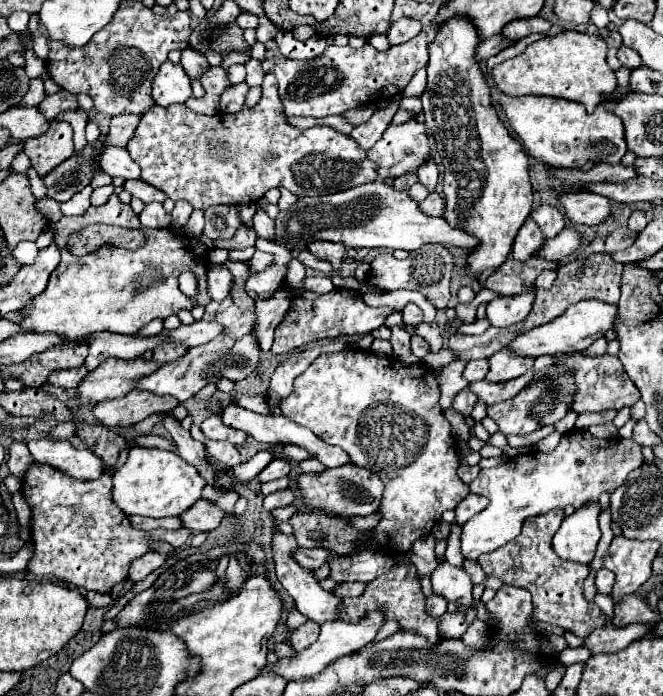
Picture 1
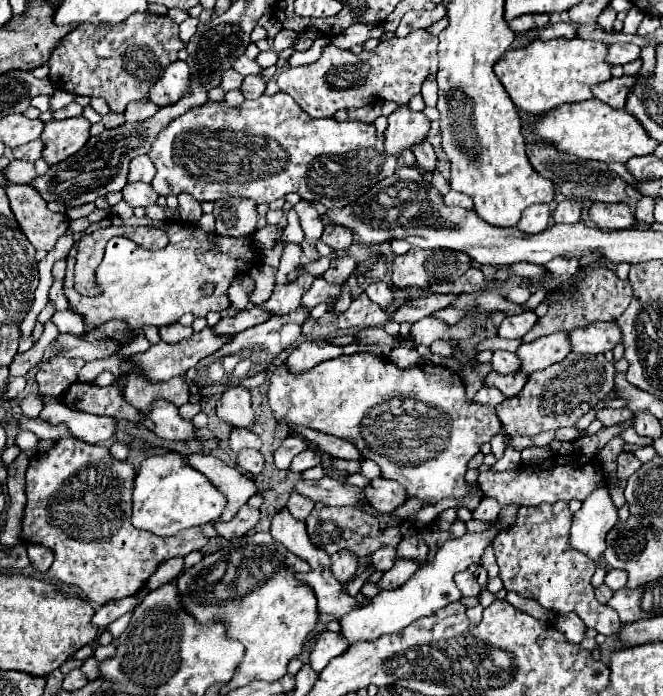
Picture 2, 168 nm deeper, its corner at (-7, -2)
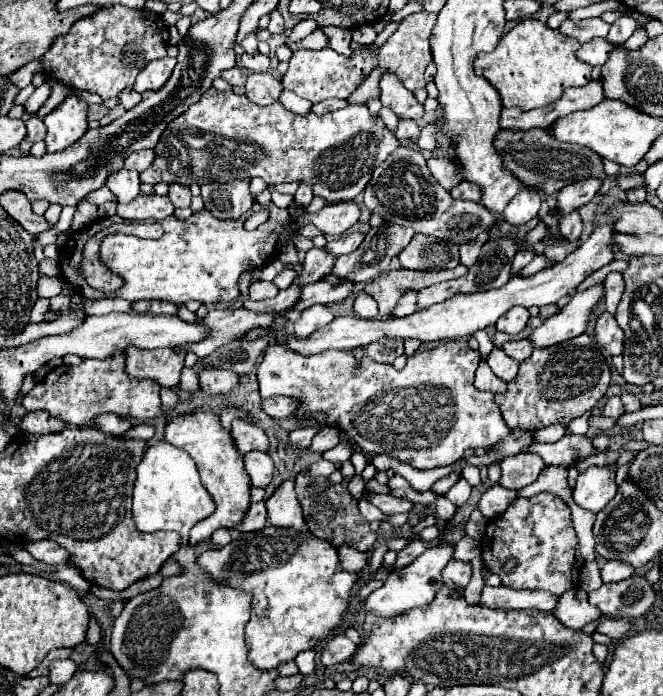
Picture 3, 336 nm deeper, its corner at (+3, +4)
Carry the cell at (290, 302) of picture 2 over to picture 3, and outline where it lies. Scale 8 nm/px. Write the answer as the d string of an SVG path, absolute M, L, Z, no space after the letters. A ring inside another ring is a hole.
M312 248L306 252L306 258L304 258L304 266L302 266L302 274L300 278L294 280L294 284L314 284L318 280L322 280L332 264L334 264L334 256L328 256L322 248Z

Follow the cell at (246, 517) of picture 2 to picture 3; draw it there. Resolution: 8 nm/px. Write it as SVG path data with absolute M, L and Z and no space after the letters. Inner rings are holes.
M250 502L250 508L246 510L242 522L234 526L238 532L254 532L260 530L266 524L266 506L264 502Z

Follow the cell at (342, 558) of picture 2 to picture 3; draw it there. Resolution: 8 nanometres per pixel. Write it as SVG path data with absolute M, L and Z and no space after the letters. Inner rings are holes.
M342 544L338 548L338 562L340 562L342 570L346 570L346 572L360 572L368 564L368 554L356 552L354 548Z

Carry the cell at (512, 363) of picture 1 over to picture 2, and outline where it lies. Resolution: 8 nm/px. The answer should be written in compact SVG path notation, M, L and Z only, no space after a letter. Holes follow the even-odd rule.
M554 332L550 336L542 336L530 344L522 344L518 350L518 356L522 360L520 372L524 372L528 376L536 370L544 370L544 368L564 360L564 356L568 352L570 352L568 332Z

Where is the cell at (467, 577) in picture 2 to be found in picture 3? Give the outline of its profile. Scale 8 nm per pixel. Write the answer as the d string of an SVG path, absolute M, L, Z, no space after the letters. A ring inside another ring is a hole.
M450 560L448 566L442 570L442 578L448 584L448 588L466 588L470 578L472 578L470 564L458 562L458 560Z

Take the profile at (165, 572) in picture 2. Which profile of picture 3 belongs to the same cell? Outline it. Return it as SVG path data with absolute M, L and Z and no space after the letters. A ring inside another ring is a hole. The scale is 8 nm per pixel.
M196 410L194 414L186 414L186 416L178 416L174 418L168 426L166 426L166 436L164 436L170 444L186 450L190 454L190 458L196 462L200 478L204 488L210 492L210 496L216 502L216 512L210 514L208 518L200 520L200 524L196 524L190 530L190 540L188 546L196 546L202 540L210 540L210 534L216 528L228 528L232 530L234 524L238 524L244 516L244 508L248 508L250 504L250 480L248 474L244 472L244 462L242 462L242 454L236 452L234 444L232 444L232 436L228 436L228 432L220 426L220 418L214 416L208 410Z

